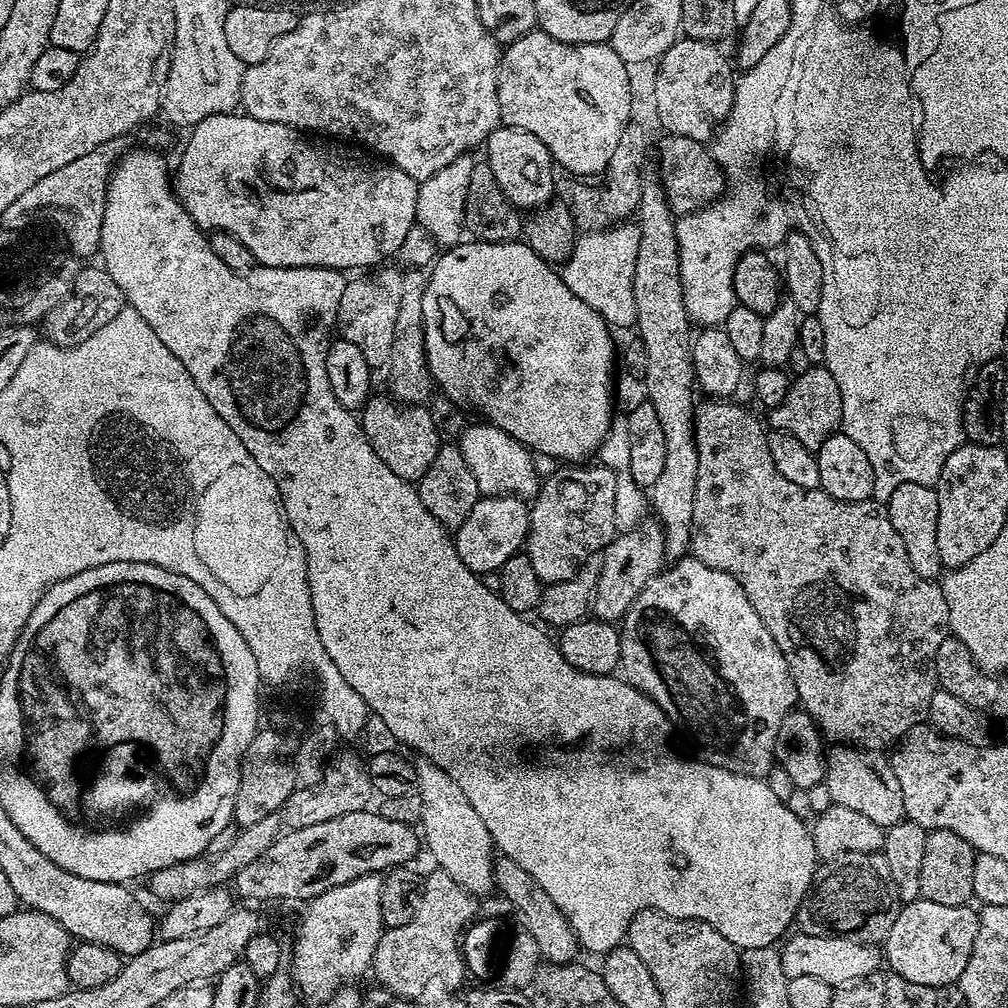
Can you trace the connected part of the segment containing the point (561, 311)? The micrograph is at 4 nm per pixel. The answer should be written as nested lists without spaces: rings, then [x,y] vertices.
[[[461,242],[455,246],[449,247],[447,250],[441,251],[437,255],[434,263],[431,265],[429,276],[429,285],[426,286],[425,298],[422,300],[422,318],[424,319],[425,334],[425,354],[428,355],[429,374],[432,375],[435,387],[444,391],[444,396],[448,400],[453,400],[460,408],[473,408],[476,412],[481,412],[481,417],[486,418],[487,423],[498,426],[502,430],[506,430],[506,434],[510,434],[510,438],[514,438],[518,442],[522,442],[528,447],[528,451],[541,456],[552,456],[557,462],[584,462],[587,456],[595,457],[599,453],[600,445],[608,436],[608,428],[612,425],[614,409],[612,409],[612,363],[617,363],[618,352],[614,347],[614,336],[610,331],[610,326],[602,319],[597,312],[593,312],[590,306],[586,306],[586,302],[582,302],[582,298],[578,298],[578,294],[573,294],[570,286],[566,286],[566,282],[561,278],[559,271],[553,265],[547,264],[542,258],[538,258],[538,254],[534,254],[534,250],[530,250],[527,244],[523,242],[513,242],[511,244],[481,244],[479,242]]]

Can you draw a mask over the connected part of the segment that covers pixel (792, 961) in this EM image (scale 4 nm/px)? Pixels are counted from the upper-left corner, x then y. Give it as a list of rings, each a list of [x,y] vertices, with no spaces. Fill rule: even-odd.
[[[797,931],[796,936],[789,935],[779,949],[782,960],[782,969],[789,980],[809,976],[822,978],[822,982],[833,986],[847,986],[863,980],[871,972],[877,971],[882,964],[882,956],[876,952],[871,943],[851,936],[811,936]]]

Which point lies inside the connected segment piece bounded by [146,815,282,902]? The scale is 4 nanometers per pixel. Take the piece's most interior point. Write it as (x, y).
(172, 883)

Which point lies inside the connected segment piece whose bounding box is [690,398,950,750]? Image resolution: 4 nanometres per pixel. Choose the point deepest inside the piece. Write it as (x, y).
(832, 582)

